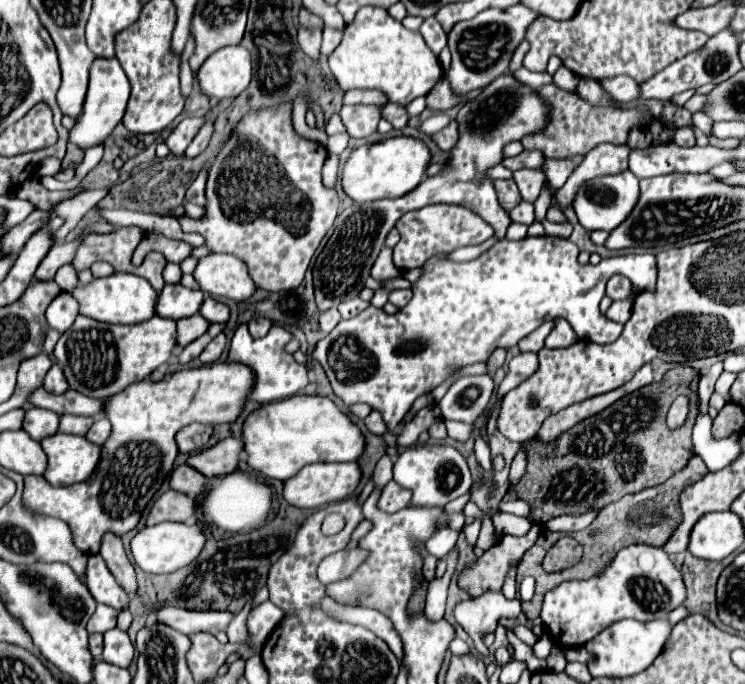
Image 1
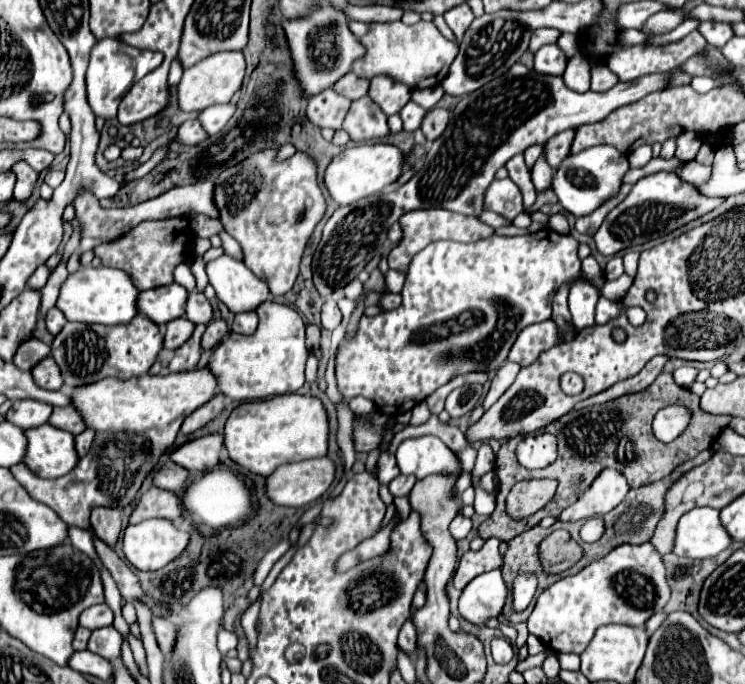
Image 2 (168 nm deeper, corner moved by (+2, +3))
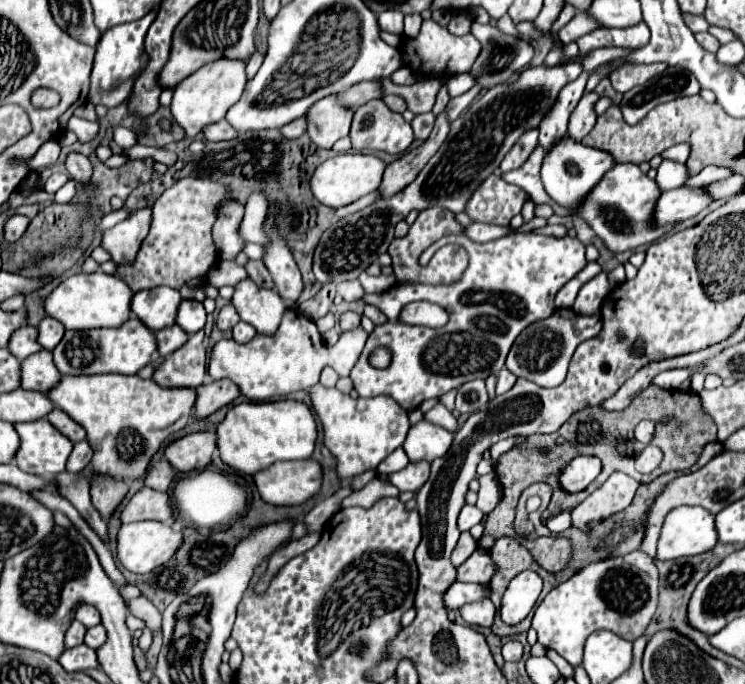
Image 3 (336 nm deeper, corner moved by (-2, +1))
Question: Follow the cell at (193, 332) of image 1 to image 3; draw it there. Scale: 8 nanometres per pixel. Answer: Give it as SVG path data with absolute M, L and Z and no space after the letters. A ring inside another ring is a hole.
M172 325L172 327L166 327L166 329L158 331L156 339L158 339L158 351L160 351L160 355L166 357L172 351L180 349L188 341L188 333L180 331L178 325Z

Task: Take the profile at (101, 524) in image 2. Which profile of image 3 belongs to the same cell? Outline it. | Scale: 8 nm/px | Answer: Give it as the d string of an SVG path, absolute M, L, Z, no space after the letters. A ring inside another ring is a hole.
M92 479L90 497L92 505L100 513L104 521L110 521L116 507L128 493L128 483L120 483L120 479Z

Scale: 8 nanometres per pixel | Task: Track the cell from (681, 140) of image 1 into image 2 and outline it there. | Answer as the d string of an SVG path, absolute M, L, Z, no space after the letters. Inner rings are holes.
M682 133L678 139L676 139L676 157L680 161L692 161L700 149L702 141L700 137L696 137L696 133Z

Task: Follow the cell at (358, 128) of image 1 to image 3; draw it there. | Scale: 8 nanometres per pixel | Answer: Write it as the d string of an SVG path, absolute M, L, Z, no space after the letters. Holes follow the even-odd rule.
M372 99L354 111L350 129L352 149L372 149L402 153L414 141L412 127L386 107L382 99Z

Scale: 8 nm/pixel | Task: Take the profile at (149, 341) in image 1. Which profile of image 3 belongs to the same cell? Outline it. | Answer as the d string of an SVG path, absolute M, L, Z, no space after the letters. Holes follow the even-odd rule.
M130 317L124 325L114 329L86 329L86 331L66 331L62 341L54 349L54 363L62 375L100 375L100 373L120 373L136 375L142 367L150 363L156 351L156 335L138 319Z

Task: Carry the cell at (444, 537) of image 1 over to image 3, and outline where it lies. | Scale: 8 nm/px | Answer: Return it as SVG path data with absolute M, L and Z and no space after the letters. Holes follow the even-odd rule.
M464 505L464 509L460 511L460 517L458 517L458 529L460 531L470 531L480 521L482 521L482 511L474 505Z

